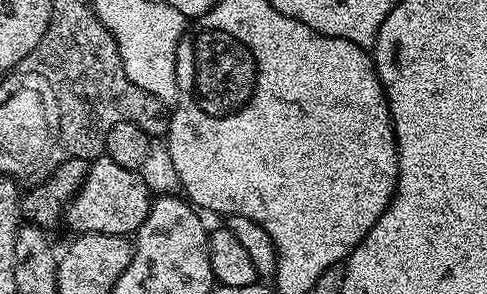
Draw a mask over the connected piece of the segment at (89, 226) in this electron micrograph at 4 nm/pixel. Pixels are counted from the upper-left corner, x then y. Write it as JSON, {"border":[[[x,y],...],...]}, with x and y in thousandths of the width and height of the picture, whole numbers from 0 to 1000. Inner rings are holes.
{"border":[[[203,534],[185,561],[185,585],[172,616],[172,629],[156,656],[156,670],[146,677],[133,721],[133,769],[146,772],[146,789],[175,793],[222,793],[224,799],[273,803],[275,789],[296,765],[296,752],[308,731],[308,697],[312,687],[312,653],[294,616],[290,592],[271,571],[255,571],[238,558],[226,537]]]}

